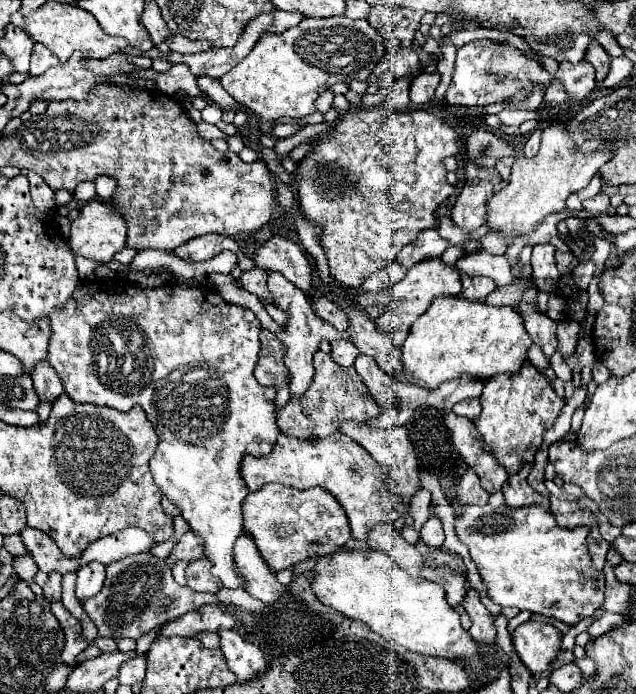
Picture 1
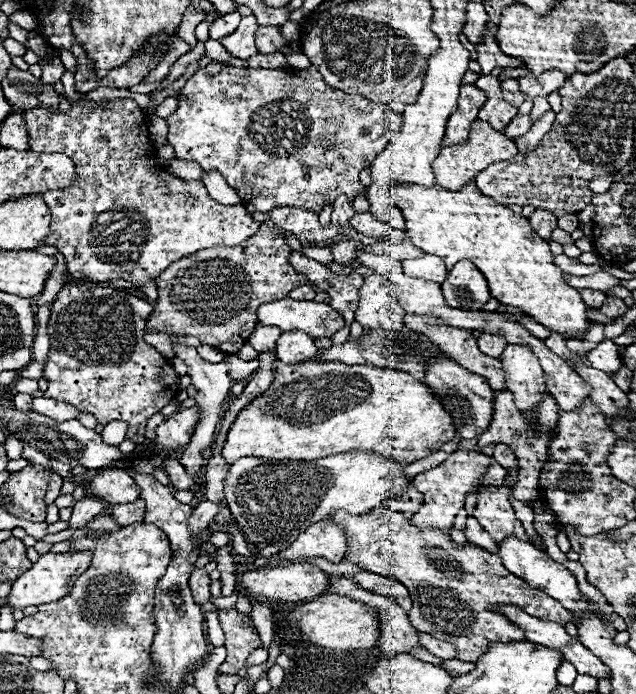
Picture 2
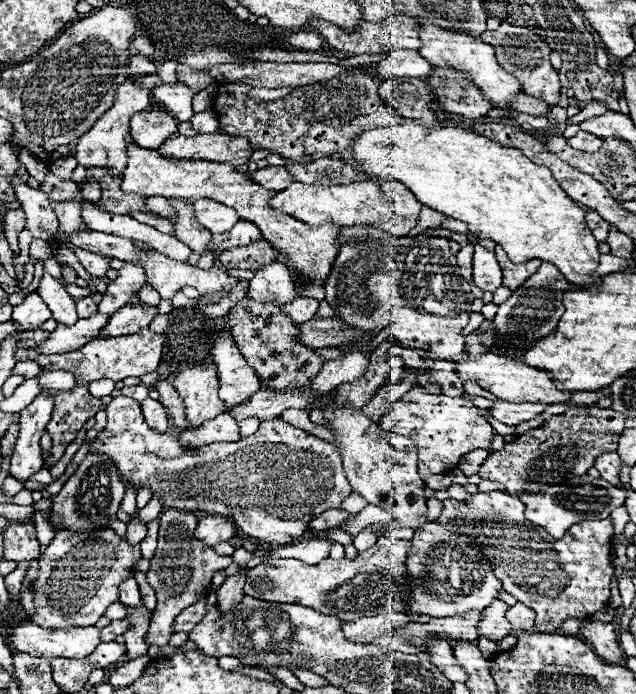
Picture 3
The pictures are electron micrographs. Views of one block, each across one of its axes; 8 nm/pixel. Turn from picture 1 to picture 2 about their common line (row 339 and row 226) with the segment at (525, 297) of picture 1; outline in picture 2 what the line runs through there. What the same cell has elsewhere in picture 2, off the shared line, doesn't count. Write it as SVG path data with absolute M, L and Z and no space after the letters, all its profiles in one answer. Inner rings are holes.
M534 210L530 214L530 226L532 230L542 238L542 240L550 240L550 234L552 230L556 228L556 218L550 214L550 212L544 212L544 210Z

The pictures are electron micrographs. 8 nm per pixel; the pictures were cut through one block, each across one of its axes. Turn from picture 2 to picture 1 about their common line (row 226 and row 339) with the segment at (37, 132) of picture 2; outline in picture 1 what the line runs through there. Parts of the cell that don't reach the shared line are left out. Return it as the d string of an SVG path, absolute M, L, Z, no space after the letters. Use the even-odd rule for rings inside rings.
M94 280L94 282L78 284L74 294L68 298L66 306L62 310L56 310L54 314L50 314L50 322L52 322L52 338L48 344L48 362L52 364L52 368L58 372L60 380L64 382L66 394L74 402L80 402L80 404L90 402L90 404L100 404L100 406L110 406L116 410L130 410L136 404L140 404L144 408L148 420L152 422L152 426L160 438L158 448L150 460L150 472L152 472L154 482L176 506L182 508L184 520L204 540L206 558L210 558L214 562L212 574L218 576L226 588L242 588L242 580L236 576L234 560L232 560L232 548L242 530L242 500L250 492L250 490L246 490L246 484L242 482L240 462L246 454L252 454L256 458L270 454L272 446L276 444L276 438L280 434L280 428L278 428L276 416L274 416L276 388L260 386L258 380L254 378L254 366L256 366L258 354L260 354L260 340L258 340L260 322L256 320L252 310L226 302L214 288L208 288L208 286L174 284L174 286L158 286L158 288L140 288L138 284L132 284L126 280L112 280L112 282Z

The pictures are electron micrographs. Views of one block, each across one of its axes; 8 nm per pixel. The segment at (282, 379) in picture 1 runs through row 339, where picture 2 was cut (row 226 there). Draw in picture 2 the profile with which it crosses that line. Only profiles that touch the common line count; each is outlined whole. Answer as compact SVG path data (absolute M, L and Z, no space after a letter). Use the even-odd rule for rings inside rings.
M262 222L260 230L236 248L206 248L170 264L156 278L158 300L146 330L196 336L202 344L214 346L224 354L236 354L258 324L258 304L282 300L290 290L308 284L306 276L290 266L290 246L280 238L280 232L274 222Z

